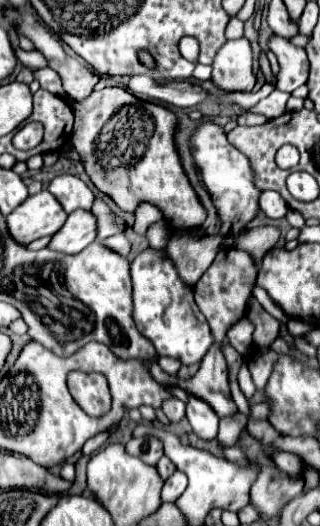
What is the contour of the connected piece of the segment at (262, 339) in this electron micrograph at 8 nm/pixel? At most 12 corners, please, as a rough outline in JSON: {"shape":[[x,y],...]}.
{"shape":[[255,298],[247,302],[247,316],[255,324],[259,350],[279,336],[279,322]]}

